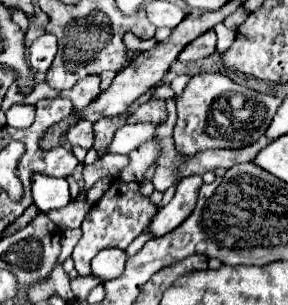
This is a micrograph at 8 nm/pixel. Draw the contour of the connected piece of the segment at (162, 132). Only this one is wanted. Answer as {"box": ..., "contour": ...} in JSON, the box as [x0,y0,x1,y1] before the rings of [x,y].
{"box":[153,98,269,193],"contour":[[[174,98],[166,100],[166,107],[168,111],[168,116],[165,122],[159,126],[157,130],[157,138],[161,140],[161,146],[163,146],[163,154],[159,156],[156,160],[157,164],[157,174],[153,178],[153,186],[155,190],[164,193],[169,187],[177,185],[181,178],[192,175],[203,175],[203,172],[207,170],[215,170],[215,168],[231,168],[235,164],[243,164],[243,162],[253,162],[255,156],[269,144],[269,138],[263,136],[259,142],[247,146],[247,148],[241,148],[241,150],[207,150],[207,152],[201,152],[193,158],[181,158],[177,152],[175,152],[175,146],[173,146],[173,126],[175,126],[177,121],[177,110],[176,102]]]}

